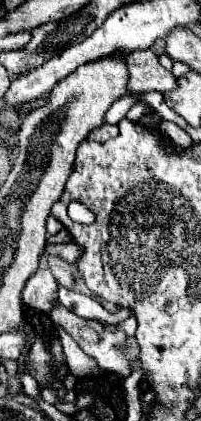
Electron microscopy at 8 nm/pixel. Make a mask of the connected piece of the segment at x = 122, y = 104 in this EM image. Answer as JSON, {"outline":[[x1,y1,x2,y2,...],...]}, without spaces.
{"outline":[[131,96,119,98,119,100,109,108,109,112,105,114,105,122,107,122,107,124,117,124,119,120,123,120,123,118,125,118,127,110,129,110,135,102,137,102,137,98,131,98]]}

